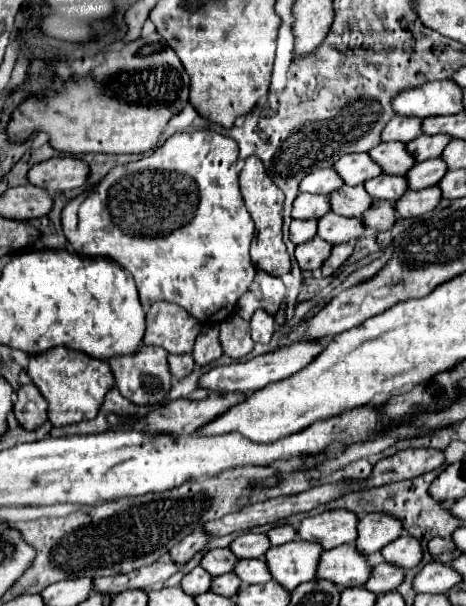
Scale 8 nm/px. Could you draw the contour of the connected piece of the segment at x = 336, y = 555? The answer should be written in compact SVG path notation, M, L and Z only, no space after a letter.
M342 545L338 549L324 551L316 569L316 579L330 581L344 587L362 587L366 575L370 575L370 565L366 557L354 549L354 545Z

